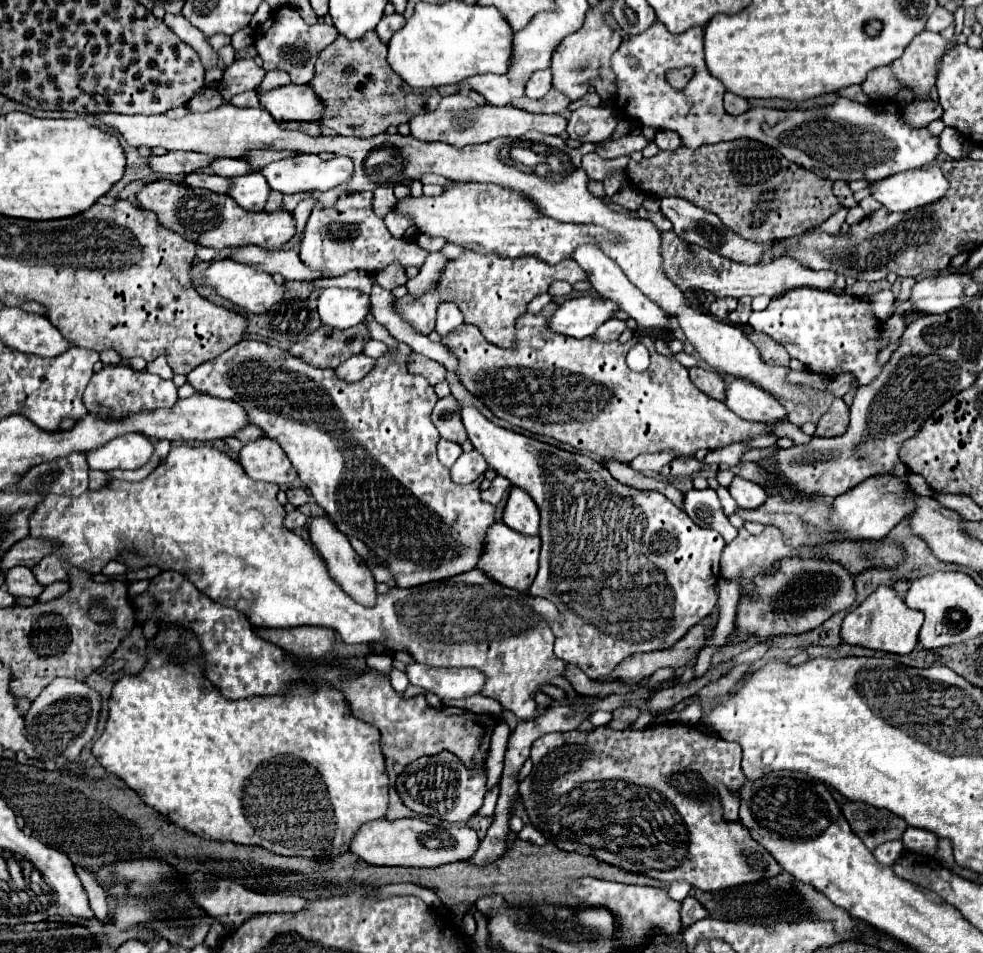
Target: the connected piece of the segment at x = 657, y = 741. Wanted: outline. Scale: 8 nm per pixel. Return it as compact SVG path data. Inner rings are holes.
M660 724L660 726L648 726L644 730L610 730L610 728L596 728L592 732L582 732L582 730L572 730L572 732L550 732L544 734L542 738L538 738L532 744L532 752L530 752L530 760L534 764L534 770L530 776L526 776L520 782L520 800L528 812L530 824L552 844L556 844L560 850L566 852L576 852L576 854L584 854L584 856L594 856L606 864L612 864L616 868L622 868L626 872L634 872L634 874L644 874L650 876L654 880L660 880L662 884L672 884L672 882L688 882L692 888L704 890L704 892L716 892L716 890L724 890L730 886L738 886L738 884L746 884L746 882L756 882L756 880L764 880L764 878L772 878L776 874L782 872L780 864L772 858L772 854L768 850L764 850L764 846L760 846L752 836L750 830L742 824L742 822L728 822L724 820L724 808L716 790L716 784L724 784L732 794L736 794L740 790L740 786L744 784L744 772L740 768L740 760L742 760L742 748L736 742L726 742L720 736L714 734L704 734L702 728L690 726L686 724Z

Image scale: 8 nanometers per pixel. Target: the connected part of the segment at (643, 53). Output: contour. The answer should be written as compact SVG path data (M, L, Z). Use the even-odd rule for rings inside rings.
M654 22L648 30L636 34L636 36L628 36L626 40L622 40L620 48L614 52L612 56L612 72L616 74L616 108L618 112L632 122L638 122L642 126L652 126L656 130L674 130L680 134L682 144L686 148L700 148L704 144L718 144L718 142L728 142L728 140L736 140L736 138L750 138L750 140L758 140L764 142L772 148L778 148L778 152L788 158L790 162L796 162L798 166L804 166L806 170L812 170L816 174L820 174L822 178L830 178L830 180L858 180L864 178L868 182L878 182L886 176L898 174L898 172L906 172L906 170L914 170L914 168L922 168L926 164L930 164L932 160L938 158L940 154L940 146L938 146L938 138L930 136L930 132L926 128L910 128L902 116L900 116L900 108L896 106L896 102L882 102L882 108L868 108L860 102L848 100L848 98L838 98L834 104L822 106L822 108L814 108L814 110L776 110L776 108L750 108L748 112L740 114L740 116L730 116L724 106L722 106L722 96L724 96L724 86L720 80L716 80L714 76L708 74L706 64L704 64L704 54L702 54L702 28L694 26L688 28L682 34L672 34L664 28L662 22ZM626 54L636 56L638 60L638 68L632 68L626 60ZM692 66L694 68L694 76L690 78L690 82L686 84L686 88L676 90L670 86L670 82L666 80L666 74L670 70L678 70L678 68L686 68Z

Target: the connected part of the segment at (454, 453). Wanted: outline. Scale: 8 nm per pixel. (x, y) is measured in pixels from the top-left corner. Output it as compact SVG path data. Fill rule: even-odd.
M440 438L440 442L438 442L438 458L440 458L440 462L442 462L444 466L450 468L450 466L458 460L460 454L462 454L460 444L456 444L456 442L448 442L448 440Z

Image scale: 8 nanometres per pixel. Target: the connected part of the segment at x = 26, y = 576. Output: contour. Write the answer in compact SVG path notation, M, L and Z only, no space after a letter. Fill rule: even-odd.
M14 566L12 570L8 570L4 588L14 596L30 596L30 598L38 598L44 590L44 586L38 584L32 570L26 566Z

